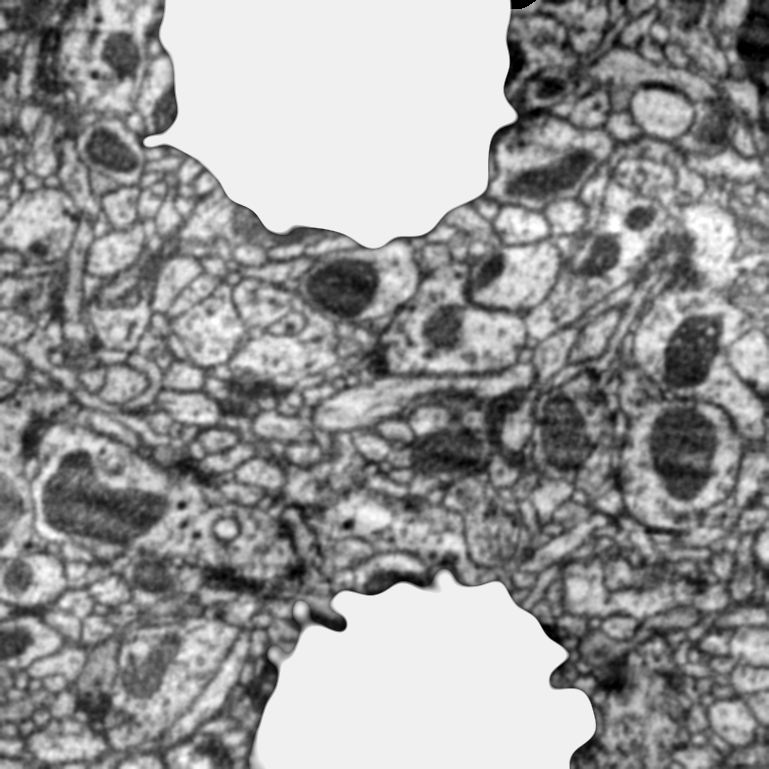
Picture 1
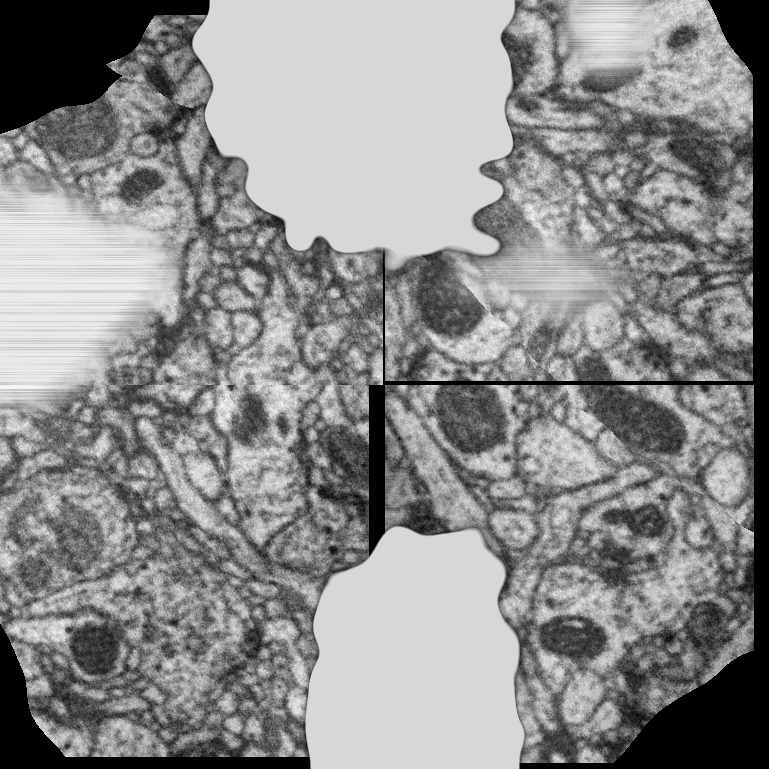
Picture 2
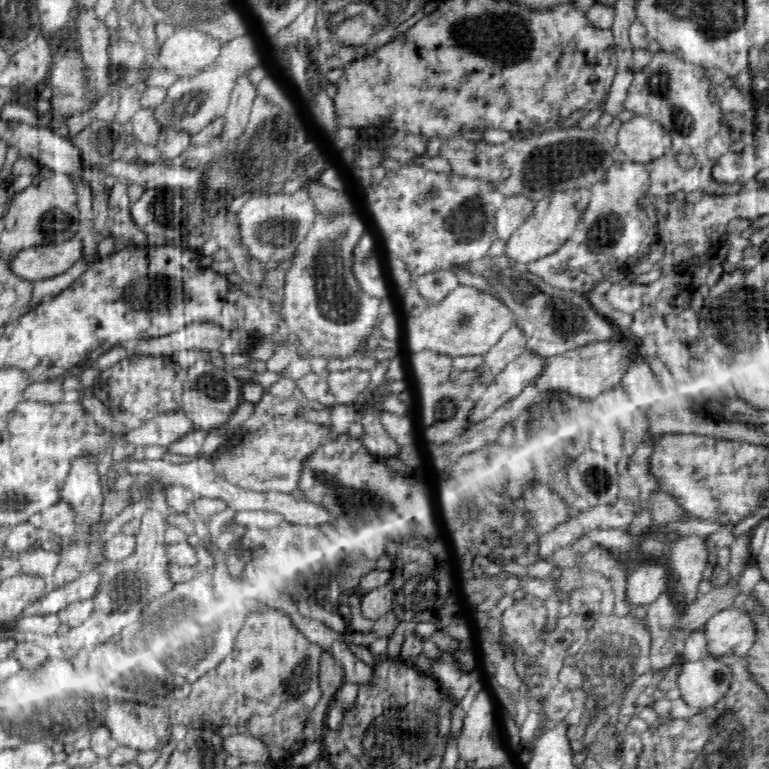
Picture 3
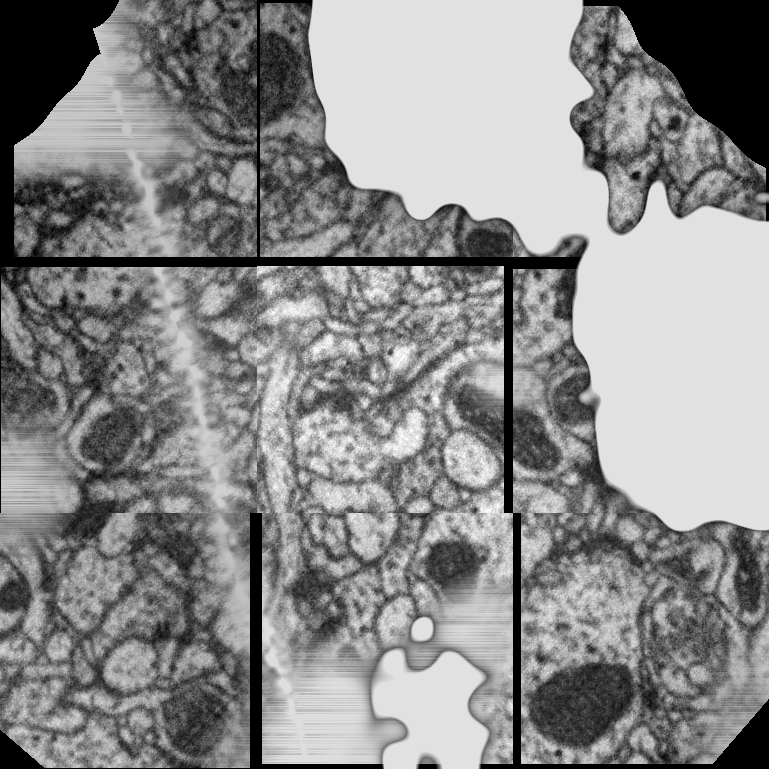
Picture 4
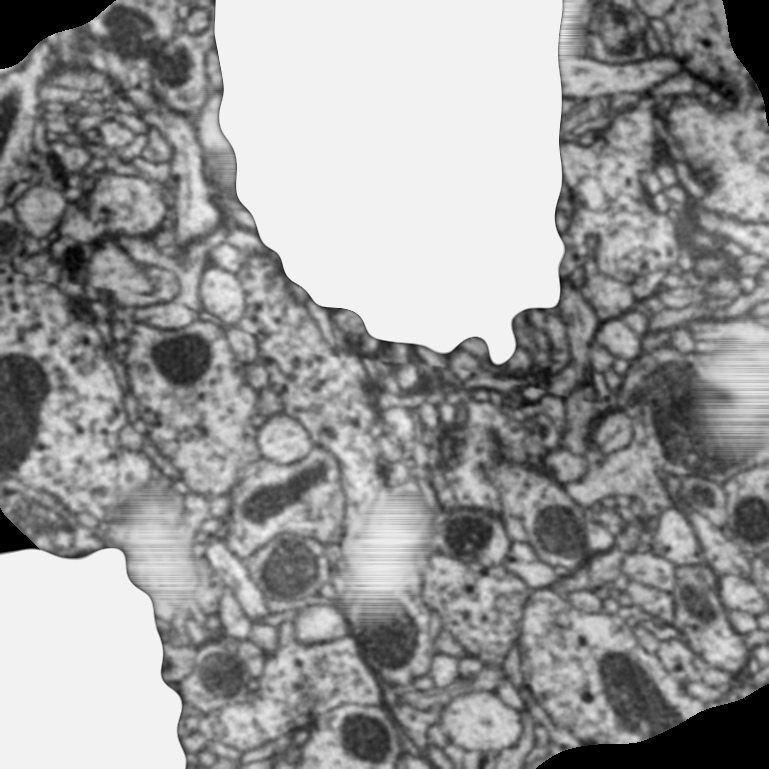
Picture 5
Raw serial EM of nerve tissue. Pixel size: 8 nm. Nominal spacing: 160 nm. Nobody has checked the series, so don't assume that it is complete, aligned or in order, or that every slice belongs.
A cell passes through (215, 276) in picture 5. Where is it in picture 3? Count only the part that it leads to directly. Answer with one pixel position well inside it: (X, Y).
(469, 321)

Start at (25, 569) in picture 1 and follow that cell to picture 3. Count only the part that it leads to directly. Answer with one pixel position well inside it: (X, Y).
(4, 603)

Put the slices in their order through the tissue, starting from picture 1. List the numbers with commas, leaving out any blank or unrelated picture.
1, 2, 3, 4, 5

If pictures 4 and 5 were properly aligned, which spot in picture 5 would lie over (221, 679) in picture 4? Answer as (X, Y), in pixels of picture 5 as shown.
(194, 106)

